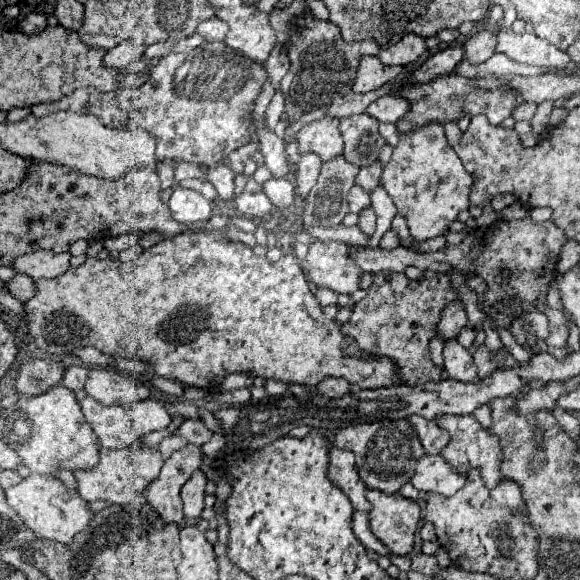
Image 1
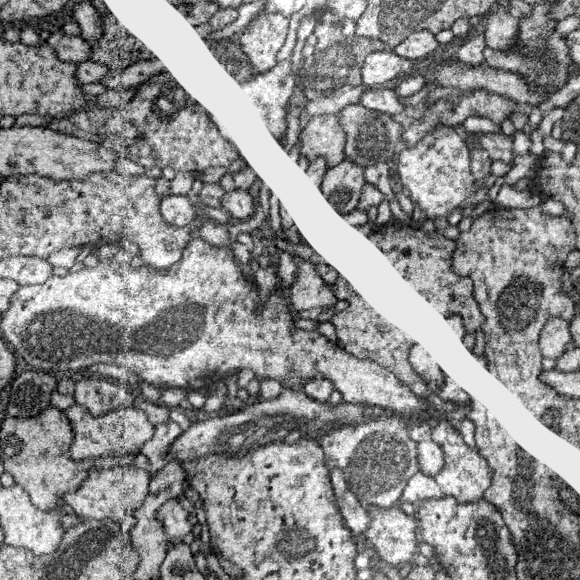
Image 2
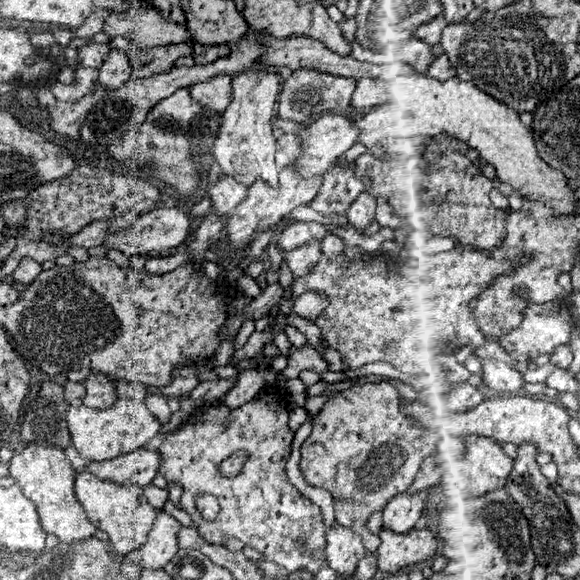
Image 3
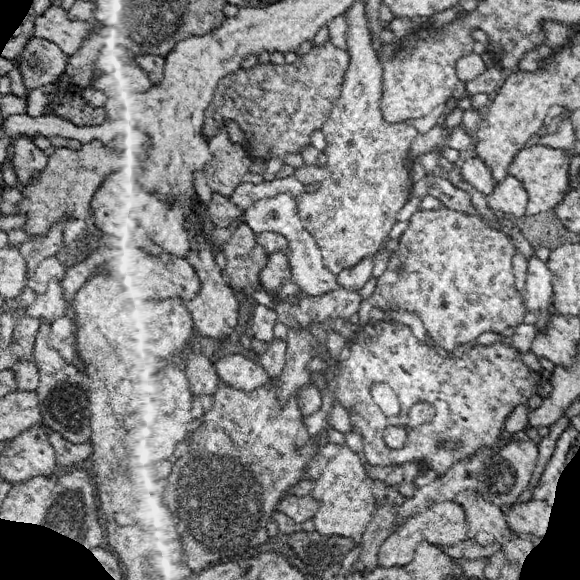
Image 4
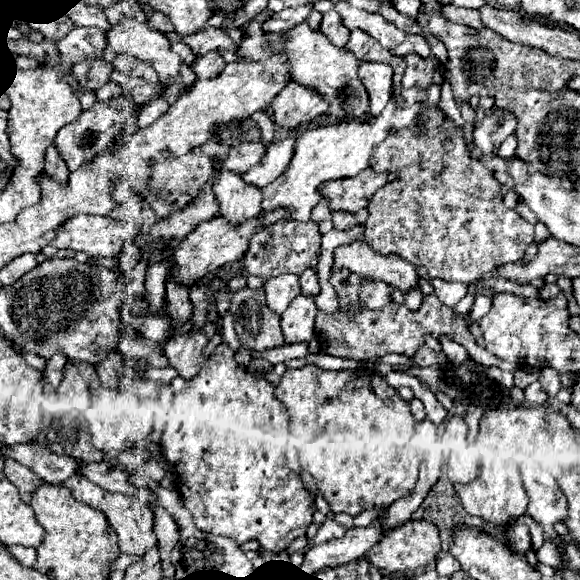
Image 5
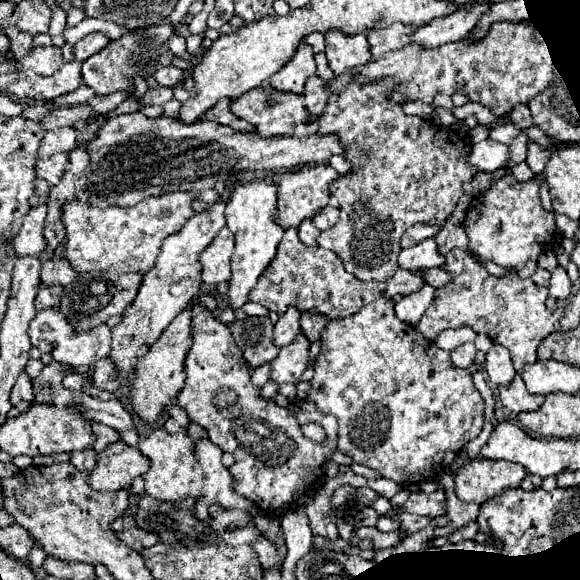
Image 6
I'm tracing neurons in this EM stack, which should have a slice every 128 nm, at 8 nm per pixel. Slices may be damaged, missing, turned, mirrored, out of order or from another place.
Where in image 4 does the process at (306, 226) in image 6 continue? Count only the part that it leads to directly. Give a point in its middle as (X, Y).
(222, 211)

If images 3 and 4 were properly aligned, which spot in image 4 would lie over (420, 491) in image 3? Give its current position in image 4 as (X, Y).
(518, 238)

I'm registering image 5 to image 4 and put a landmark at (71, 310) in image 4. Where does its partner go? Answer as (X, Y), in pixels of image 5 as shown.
(187, 92)

